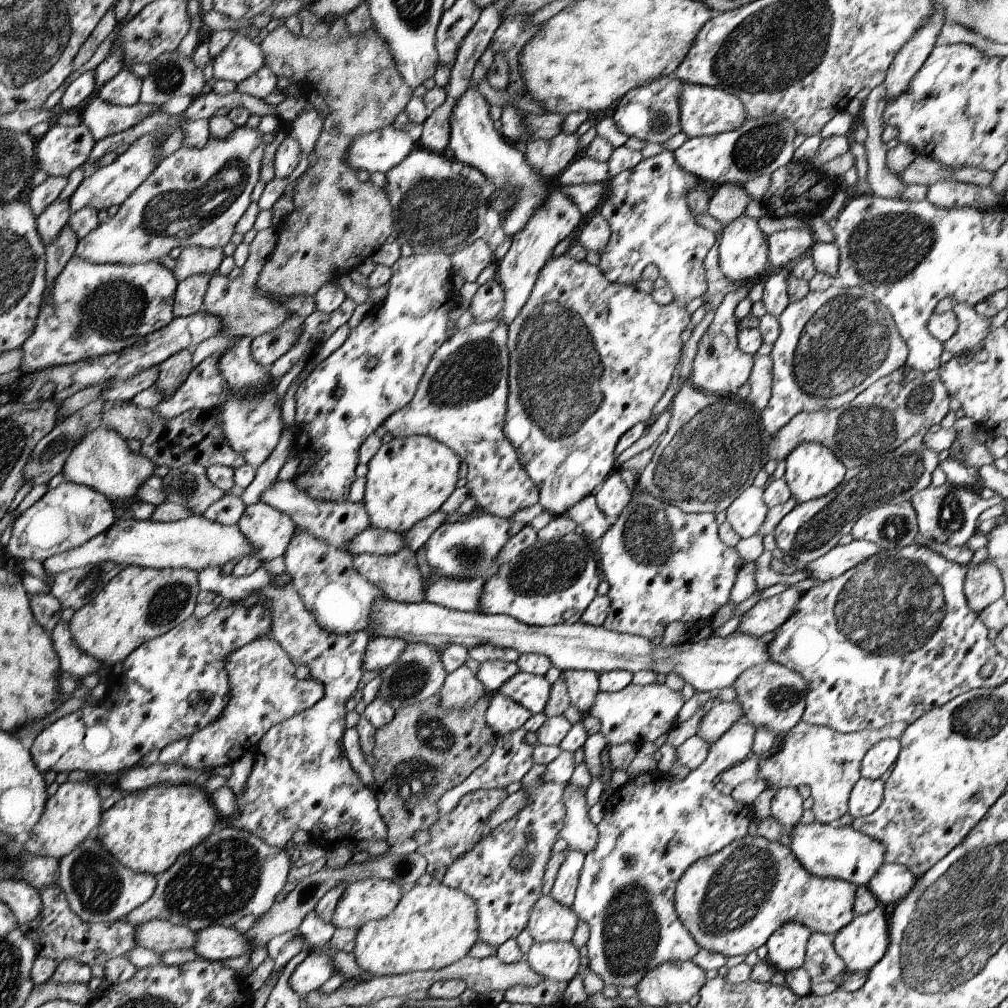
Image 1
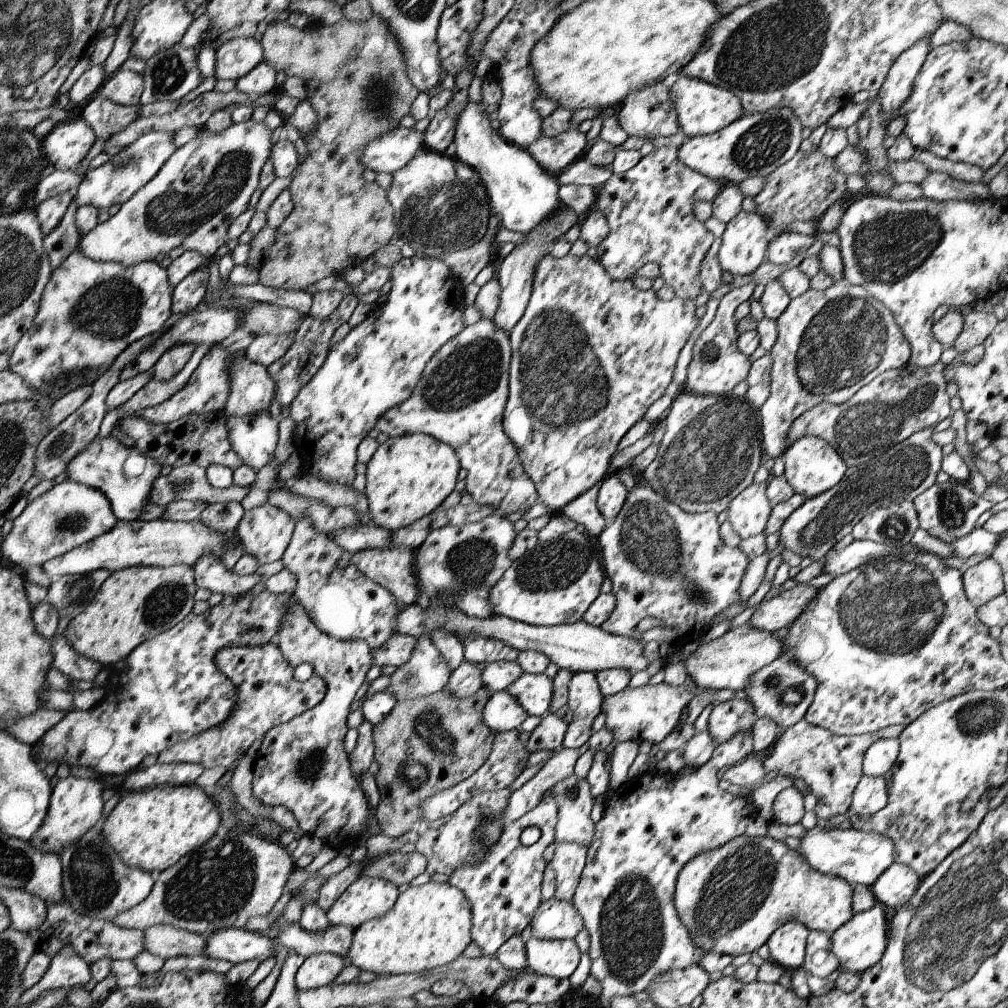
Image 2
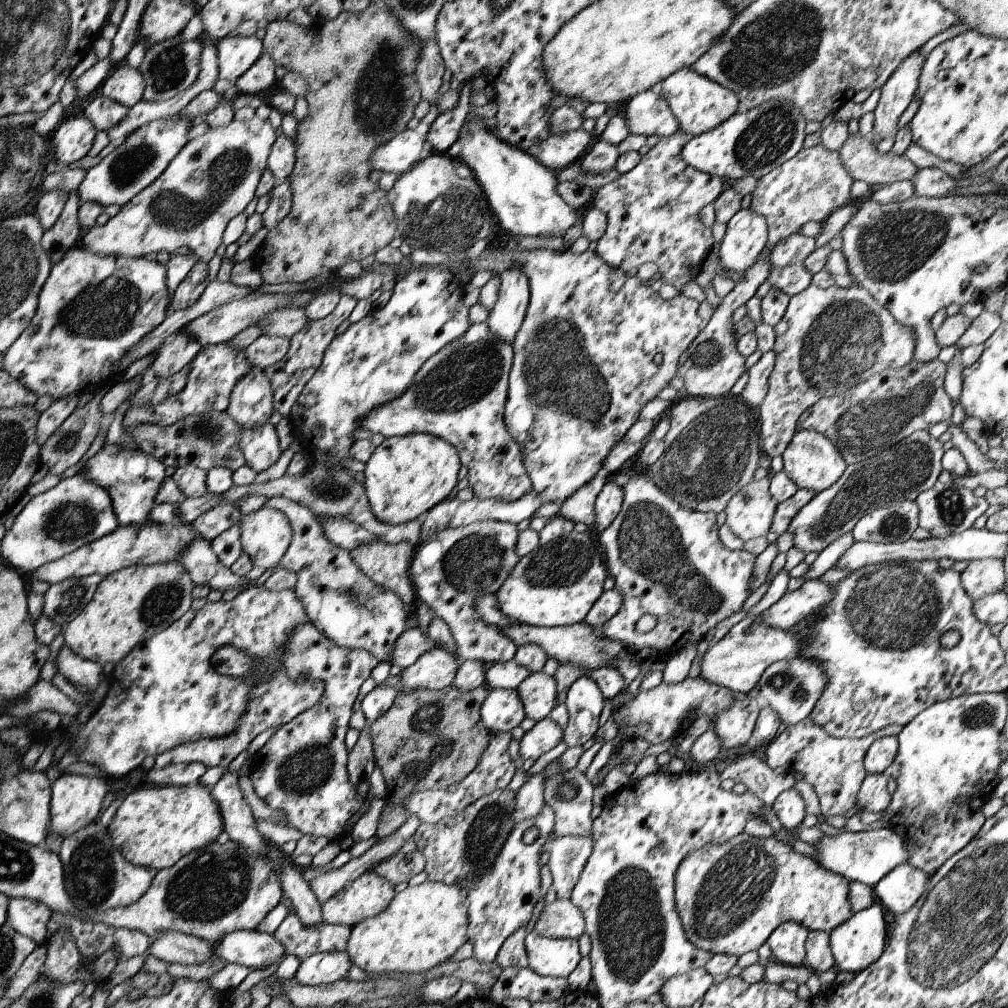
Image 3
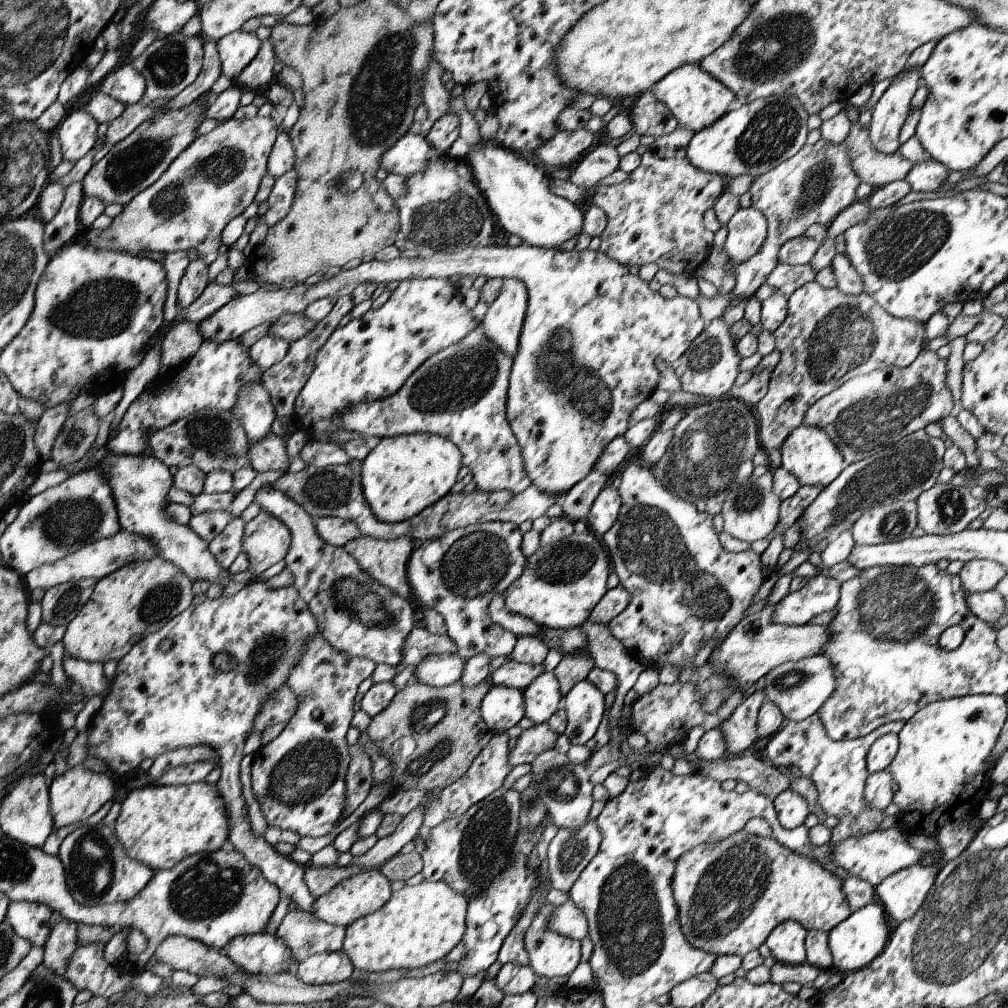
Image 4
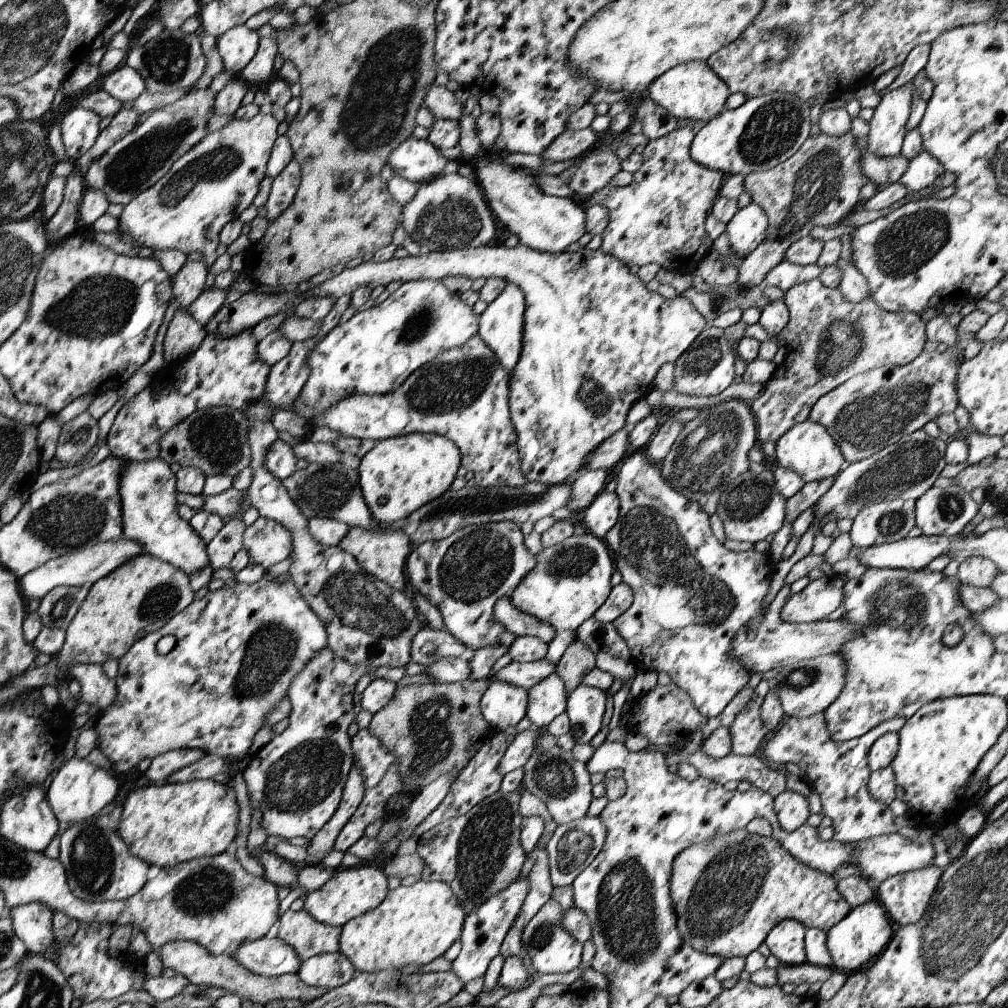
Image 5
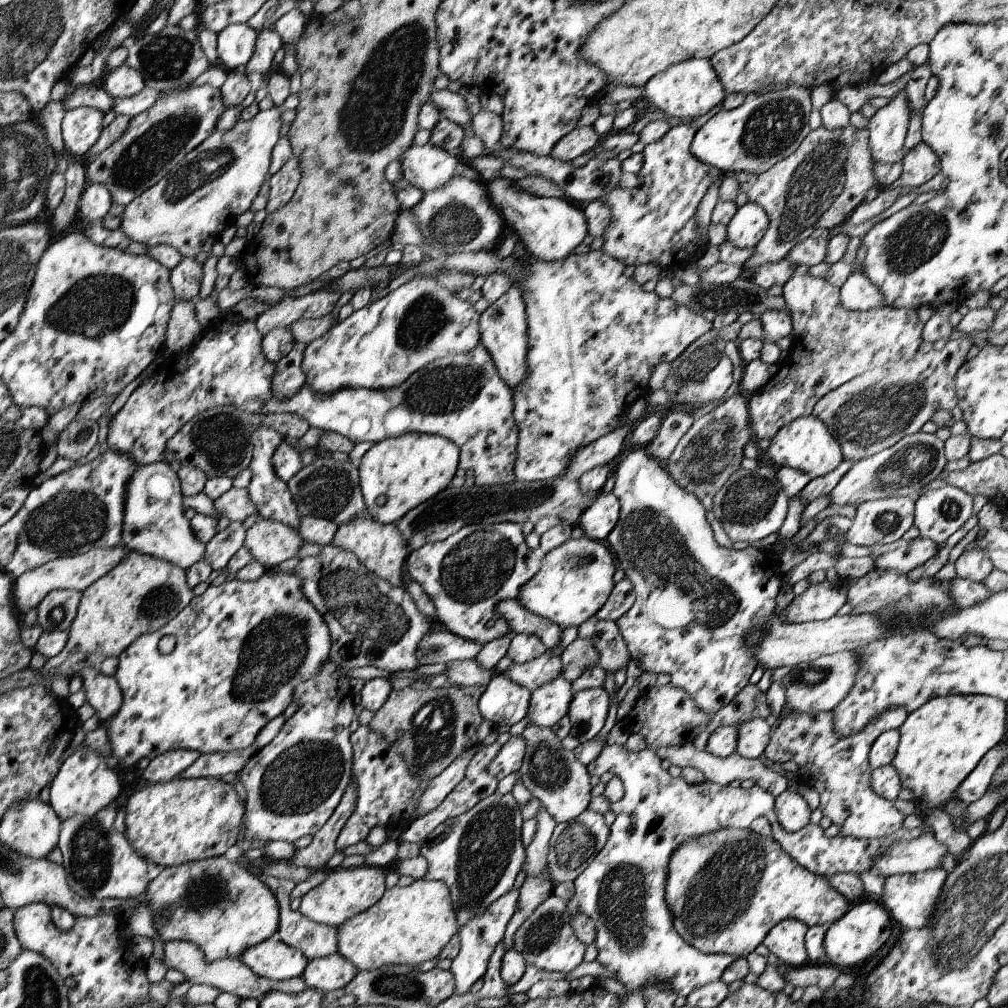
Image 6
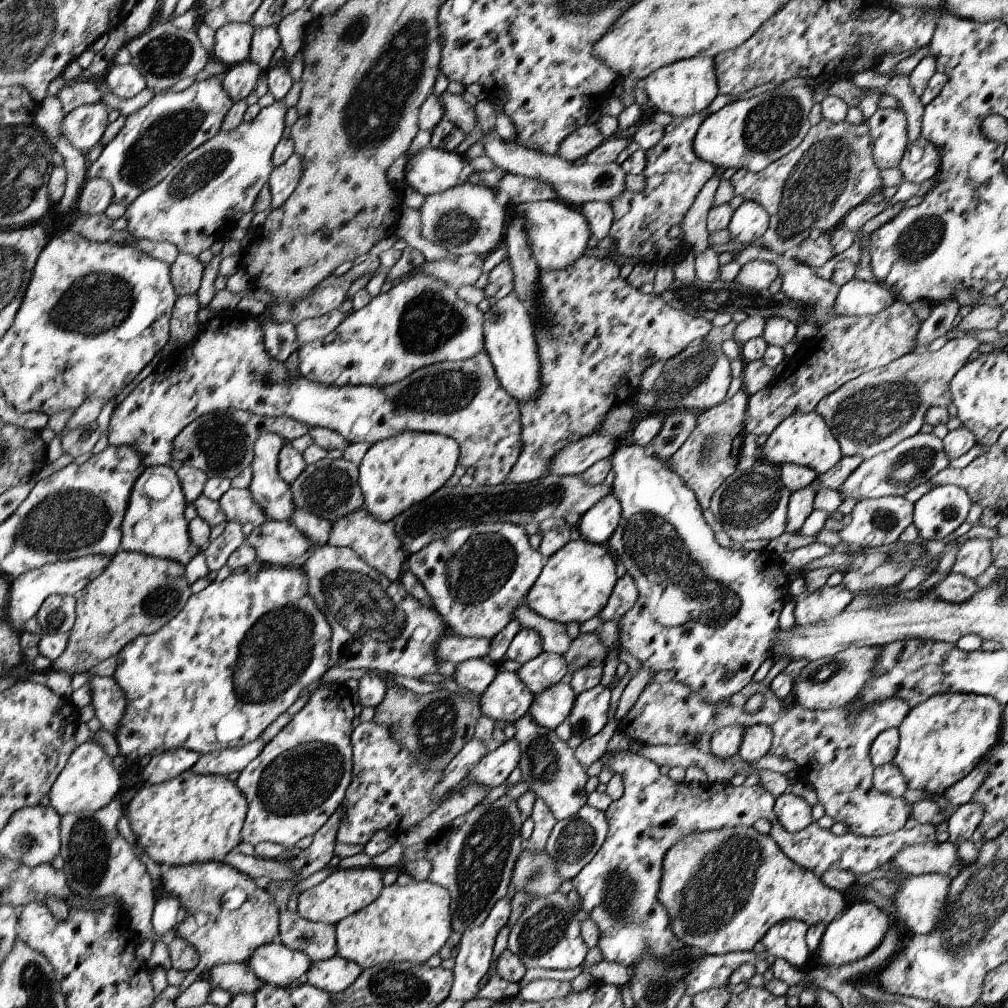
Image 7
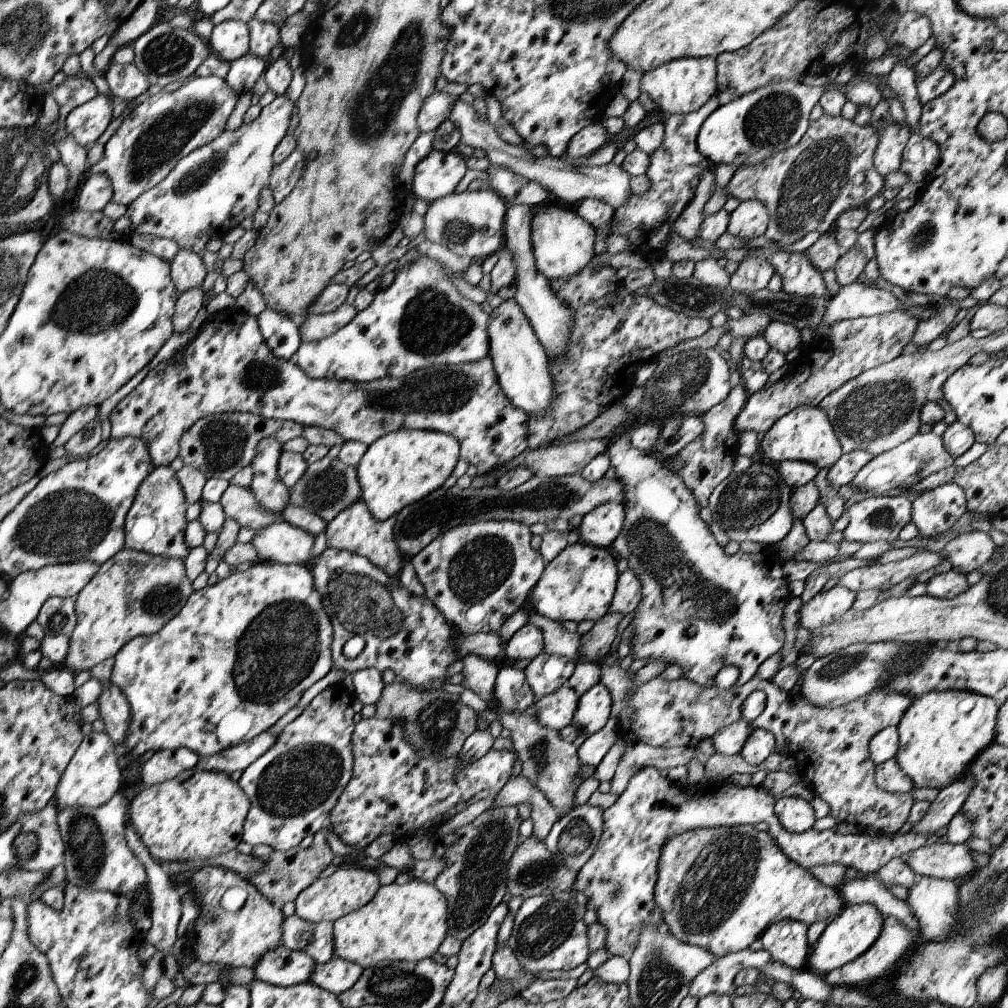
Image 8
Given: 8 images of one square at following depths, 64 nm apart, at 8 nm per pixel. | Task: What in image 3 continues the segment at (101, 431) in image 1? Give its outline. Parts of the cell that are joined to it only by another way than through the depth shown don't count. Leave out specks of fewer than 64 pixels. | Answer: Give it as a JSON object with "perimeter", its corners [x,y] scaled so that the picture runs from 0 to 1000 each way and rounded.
{"perimeter":[[[103,439],[90,454],[85,456],[77,468],[84,475],[104,484],[112,497],[112,505],[121,521],[150,521],[155,490],[165,472],[164,459],[152,451],[137,445],[127,445],[119,441]]]}

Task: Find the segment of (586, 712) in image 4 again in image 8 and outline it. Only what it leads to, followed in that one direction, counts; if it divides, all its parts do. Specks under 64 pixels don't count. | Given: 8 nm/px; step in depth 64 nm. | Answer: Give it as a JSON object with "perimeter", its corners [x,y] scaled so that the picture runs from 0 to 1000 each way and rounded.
{"perimeter":[[[596,677],[590,679],[574,692],[572,705],[569,707],[566,718],[572,722],[573,728],[579,726],[581,730],[587,730],[602,717],[602,714],[607,708],[607,700],[608,693],[605,686]]]}

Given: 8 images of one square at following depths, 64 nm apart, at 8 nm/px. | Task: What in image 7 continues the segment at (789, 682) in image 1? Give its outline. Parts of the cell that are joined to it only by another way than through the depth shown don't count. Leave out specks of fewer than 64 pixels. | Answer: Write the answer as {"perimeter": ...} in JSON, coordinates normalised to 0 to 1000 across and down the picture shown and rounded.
{"perimeter":[[[844,641],[824,652],[804,656],[792,668],[784,668],[787,675],[787,682],[783,695],[790,696],[798,702],[810,705],[815,703],[831,703],[843,698],[851,688],[854,688],[858,677],[862,675],[866,668],[871,649],[875,642]]]}

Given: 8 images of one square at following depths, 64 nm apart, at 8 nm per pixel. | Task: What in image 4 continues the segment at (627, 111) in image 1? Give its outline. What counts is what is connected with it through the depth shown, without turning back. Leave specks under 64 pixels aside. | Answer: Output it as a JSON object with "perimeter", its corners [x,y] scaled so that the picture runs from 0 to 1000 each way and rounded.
{"perimeter":[[[647,89],[637,92],[629,101],[625,117],[635,135],[656,136],[675,125],[665,108],[650,96]]]}

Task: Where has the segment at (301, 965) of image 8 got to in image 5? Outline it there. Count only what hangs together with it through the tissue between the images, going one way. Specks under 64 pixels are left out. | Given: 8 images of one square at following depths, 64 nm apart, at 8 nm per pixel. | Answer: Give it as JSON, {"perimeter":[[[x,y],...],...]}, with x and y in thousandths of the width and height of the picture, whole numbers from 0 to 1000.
{"perimeter":[[[276,930],[244,934],[230,949],[251,965],[265,969],[295,966],[300,956],[295,944]]]}

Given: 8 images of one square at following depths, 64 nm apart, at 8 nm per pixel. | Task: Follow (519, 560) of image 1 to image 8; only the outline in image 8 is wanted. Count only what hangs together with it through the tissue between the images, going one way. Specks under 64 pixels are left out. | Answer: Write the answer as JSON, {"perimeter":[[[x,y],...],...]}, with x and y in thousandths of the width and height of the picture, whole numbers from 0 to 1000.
{"perimeter":[[[576,536],[563,541],[539,565],[537,574],[524,590],[524,599],[530,607],[549,616],[590,615],[603,608],[605,597],[609,593],[614,572],[612,553],[605,544],[593,544],[580,540]]]}

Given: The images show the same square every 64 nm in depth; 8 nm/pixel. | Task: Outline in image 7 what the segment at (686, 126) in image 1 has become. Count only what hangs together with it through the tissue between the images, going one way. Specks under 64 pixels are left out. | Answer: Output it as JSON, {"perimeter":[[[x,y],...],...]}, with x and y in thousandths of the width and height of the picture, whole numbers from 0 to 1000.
{"perimeter":[[[687,57],[671,61],[644,73],[639,78],[641,95],[645,104],[670,116],[687,115],[700,110],[713,92],[709,62],[704,57]]]}

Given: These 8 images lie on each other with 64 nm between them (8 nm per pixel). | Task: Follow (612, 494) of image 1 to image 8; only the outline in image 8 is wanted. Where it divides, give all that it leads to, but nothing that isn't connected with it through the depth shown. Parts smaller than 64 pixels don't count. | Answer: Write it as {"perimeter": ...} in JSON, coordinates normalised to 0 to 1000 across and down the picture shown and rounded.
{"perimeter":[[[603,497],[578,511],[573,523],[575,536],[593,544],[605,544],[617,524],[620,502],[611,497]]]}

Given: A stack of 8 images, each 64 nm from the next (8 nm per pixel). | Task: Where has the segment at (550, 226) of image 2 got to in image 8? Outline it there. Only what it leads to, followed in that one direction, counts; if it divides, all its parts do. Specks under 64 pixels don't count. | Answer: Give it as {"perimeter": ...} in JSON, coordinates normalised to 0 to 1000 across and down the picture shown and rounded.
{"perimeter":[[[510,296],[502,297],[488,307],[483,323],[485,331],[485,354],[494,374],[494,381],[506,399],[520,409],[537,410],[544,407],[549,394],[549,379],[545,372],[543,349],[534,337],[518,305]]]}

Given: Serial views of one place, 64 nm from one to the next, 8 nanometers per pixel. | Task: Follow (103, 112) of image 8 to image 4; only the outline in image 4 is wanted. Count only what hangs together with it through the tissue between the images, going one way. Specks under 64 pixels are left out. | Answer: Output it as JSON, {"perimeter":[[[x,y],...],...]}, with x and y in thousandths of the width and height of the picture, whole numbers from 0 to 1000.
{"perimeter":[[[84,108],[65,113],[55,128],[63,159],[77,161],[92,148],[97,122]]]}

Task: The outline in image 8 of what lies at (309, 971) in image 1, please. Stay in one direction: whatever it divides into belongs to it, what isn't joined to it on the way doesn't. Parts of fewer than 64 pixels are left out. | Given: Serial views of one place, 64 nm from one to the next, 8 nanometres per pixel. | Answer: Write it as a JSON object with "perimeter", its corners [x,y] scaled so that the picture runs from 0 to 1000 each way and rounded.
{"perimeter":[[[331,948],[325,954],[313,955],[307,973],[329,986],[336,987],[353,976],[360,961],[352,954]]]}

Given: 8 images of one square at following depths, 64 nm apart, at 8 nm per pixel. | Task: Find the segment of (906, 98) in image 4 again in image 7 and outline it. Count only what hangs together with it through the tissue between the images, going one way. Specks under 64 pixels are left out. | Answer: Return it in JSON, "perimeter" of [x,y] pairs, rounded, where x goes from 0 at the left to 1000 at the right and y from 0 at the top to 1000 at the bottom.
{"perimeter":[[[879,106],[859,119],[866,141],[866,158],[873,168],[891,166],[902,143],[900,115],[895,106]]]}

